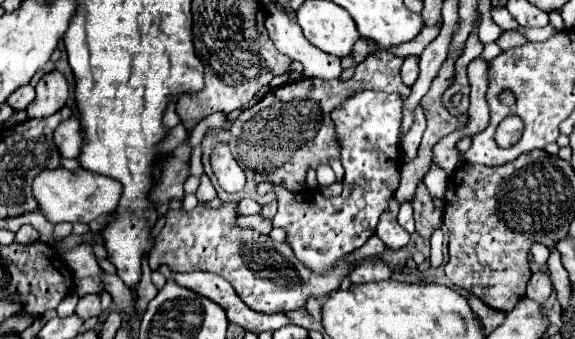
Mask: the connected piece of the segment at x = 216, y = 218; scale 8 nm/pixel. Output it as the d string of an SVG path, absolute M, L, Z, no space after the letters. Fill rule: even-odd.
M225 203L219 209L203 209L197 205L193 211L169 211L165 227L161 229L155 245L149 253L149 265L153 271L161 263L169 265L171 271L209 271L225 277L241 301L259 313L287 313L305 305L307 297L321 297L339 289L343 275L347 275L359 259L367 255L379 255L385 251L381 239L373 235L365 247L353 251L341 259L329 275L313 275L289 249L285 243L275 243L267 235L257 231L237 229L235 223L235 203Z

